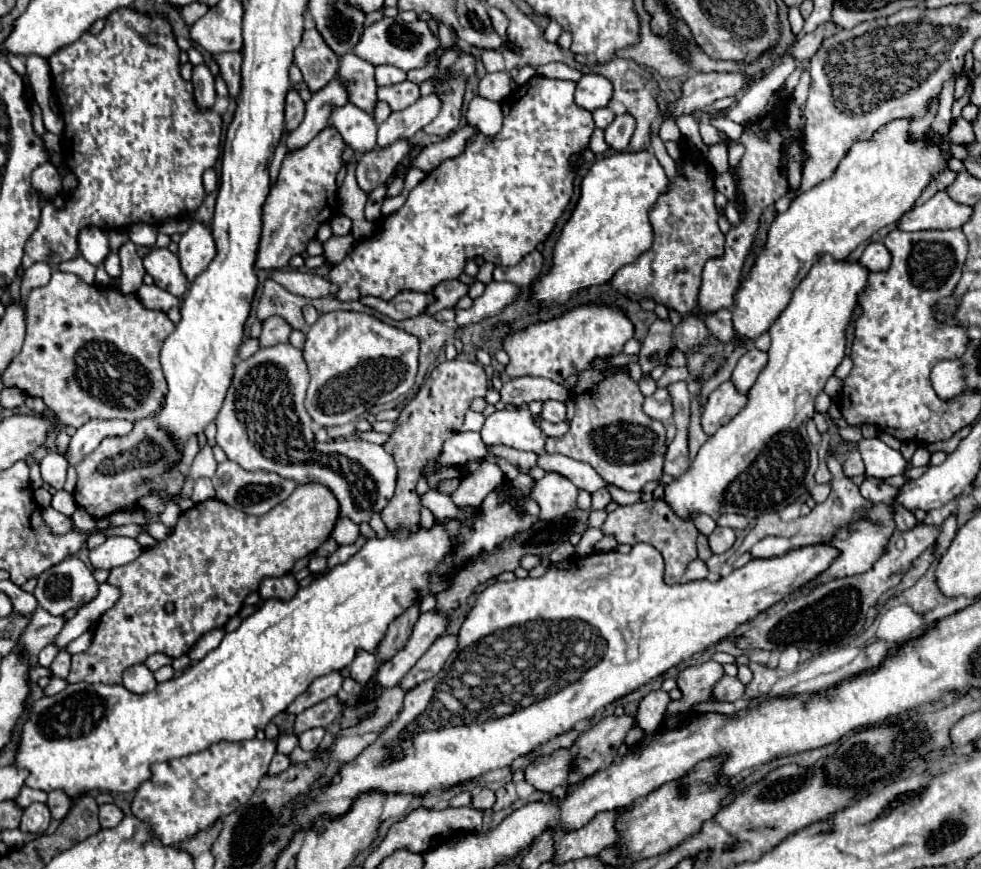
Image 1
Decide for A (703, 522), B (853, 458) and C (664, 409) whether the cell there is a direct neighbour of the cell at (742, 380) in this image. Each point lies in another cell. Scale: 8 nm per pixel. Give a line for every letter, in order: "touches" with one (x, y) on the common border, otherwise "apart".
A: apart
B: apart
C: apart

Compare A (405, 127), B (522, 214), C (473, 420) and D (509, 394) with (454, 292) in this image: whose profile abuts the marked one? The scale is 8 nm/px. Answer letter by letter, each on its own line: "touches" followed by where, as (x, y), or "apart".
A: apart
B: touches (443, 281)
C: apart
D: apart

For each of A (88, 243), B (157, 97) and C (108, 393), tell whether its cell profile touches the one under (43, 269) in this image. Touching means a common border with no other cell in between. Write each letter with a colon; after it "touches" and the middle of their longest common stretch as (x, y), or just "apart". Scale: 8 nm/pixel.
A: apart
B: touches (40, 261)
C: touches (38, 286)

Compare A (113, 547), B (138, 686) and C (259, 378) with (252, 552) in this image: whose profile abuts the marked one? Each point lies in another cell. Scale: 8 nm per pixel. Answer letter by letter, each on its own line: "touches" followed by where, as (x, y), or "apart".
A: touches (128, 562)
B: touches (129, 667)
C: touches (328, 489)

